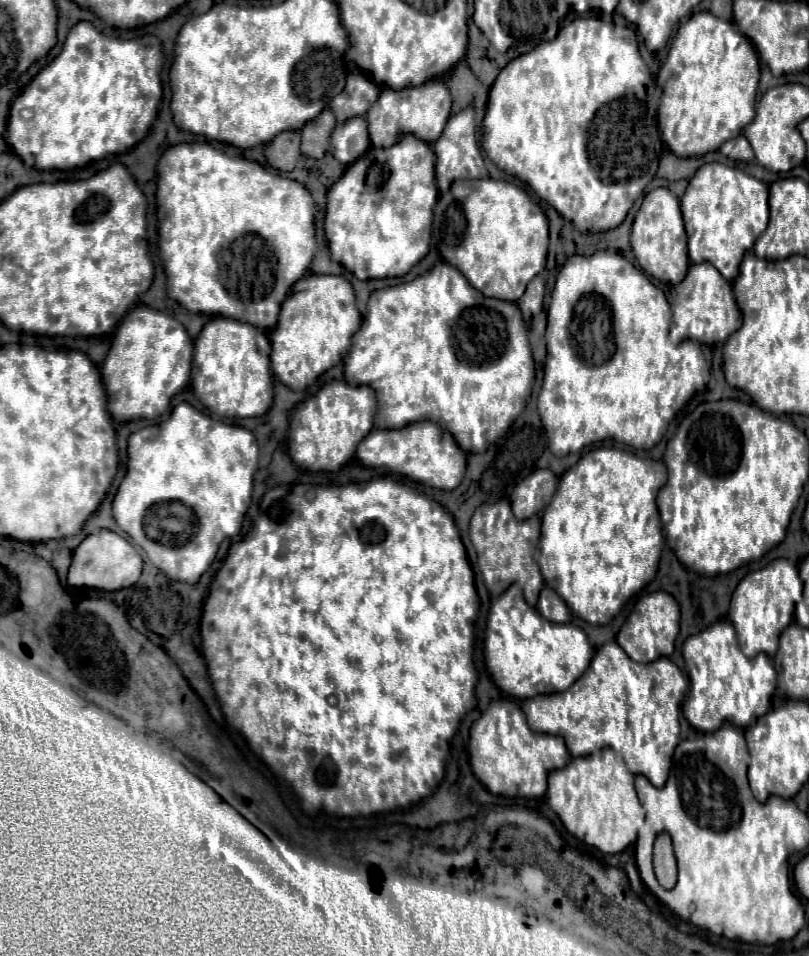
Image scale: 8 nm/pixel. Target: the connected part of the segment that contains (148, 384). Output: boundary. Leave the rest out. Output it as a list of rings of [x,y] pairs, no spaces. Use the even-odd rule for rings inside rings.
[[[135,306],[115,332],[101,376],[109,398],[109,412],[119,422],[161,416],[169,408],[171,398],[189,382],[193,340],[181,322],[165,316],[166,313],[149,306]]]

